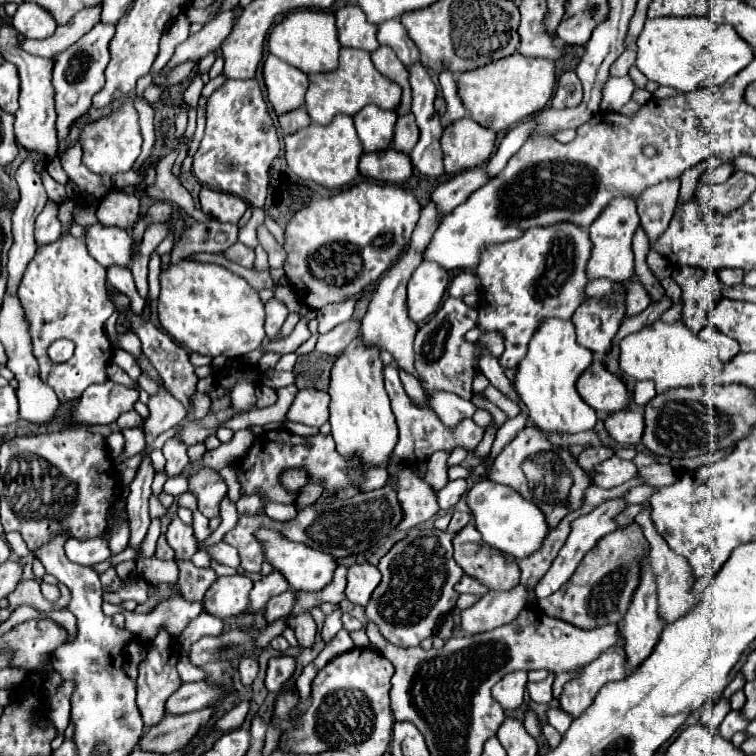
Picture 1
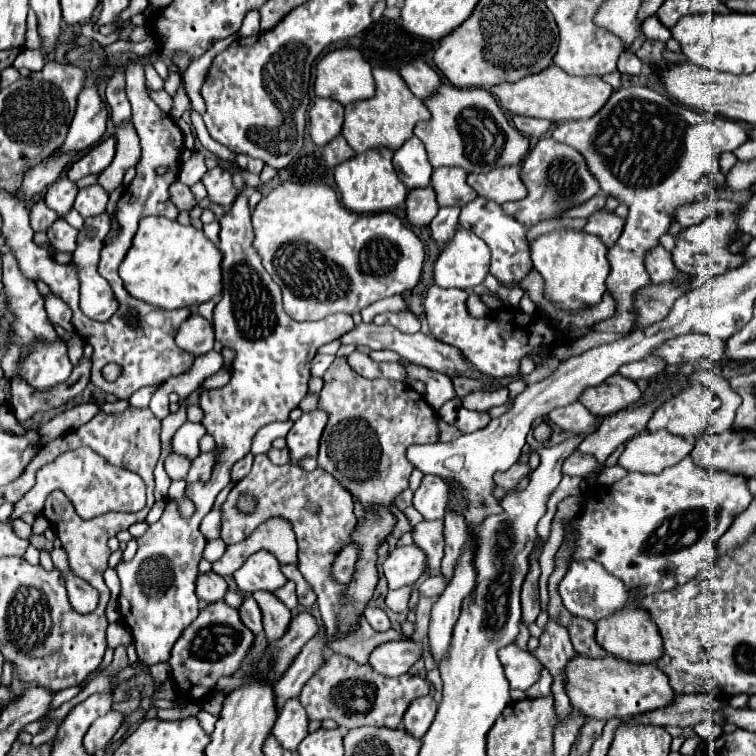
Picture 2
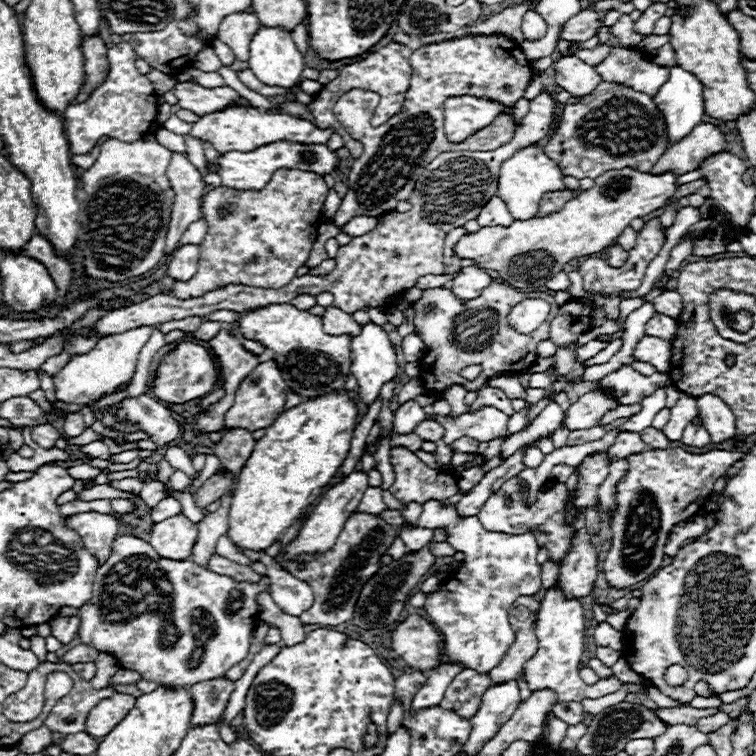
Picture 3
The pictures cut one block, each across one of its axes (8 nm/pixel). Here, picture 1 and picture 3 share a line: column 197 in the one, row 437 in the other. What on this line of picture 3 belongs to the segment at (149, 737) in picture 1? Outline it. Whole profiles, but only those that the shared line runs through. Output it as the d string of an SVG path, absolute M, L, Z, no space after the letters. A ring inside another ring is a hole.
M698 396L698 412L704 416L704 428L712 436L712 442L720 444L732 440L736 432L736 420L732 410L716 396Z

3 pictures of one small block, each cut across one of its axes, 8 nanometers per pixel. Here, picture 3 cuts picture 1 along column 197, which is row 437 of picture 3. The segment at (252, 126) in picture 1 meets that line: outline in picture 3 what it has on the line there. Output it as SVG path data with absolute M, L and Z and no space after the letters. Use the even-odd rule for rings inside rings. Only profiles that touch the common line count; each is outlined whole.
M150 396L124 400L120 416L140 424L140 430L148 432L152 436L150 440L154 440L158 448L166 448L180 436L180 424L172 416L172 412Z

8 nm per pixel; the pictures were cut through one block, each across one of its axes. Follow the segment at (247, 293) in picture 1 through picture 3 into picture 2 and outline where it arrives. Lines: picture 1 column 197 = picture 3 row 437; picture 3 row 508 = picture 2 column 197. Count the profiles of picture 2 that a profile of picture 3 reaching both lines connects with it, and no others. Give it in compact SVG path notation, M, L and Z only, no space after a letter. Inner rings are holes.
M146 216L140 220L140 228L132 240L126 258L120 264L120 278L124 280L124 288L156 308L176 310L176 308L196 308L198 304L218 296L222 292L222 252L216 244L212 244L202 230L194 230L192 226L182 226L176 220L164 216Z

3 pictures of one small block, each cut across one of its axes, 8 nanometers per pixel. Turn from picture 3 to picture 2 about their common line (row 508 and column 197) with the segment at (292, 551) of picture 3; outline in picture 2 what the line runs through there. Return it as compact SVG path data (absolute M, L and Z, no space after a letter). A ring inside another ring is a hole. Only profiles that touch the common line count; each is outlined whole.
M194 312L178 330L176 344L186 350L194 352L196 356L206 354L214 348L214 326L204 316Z

